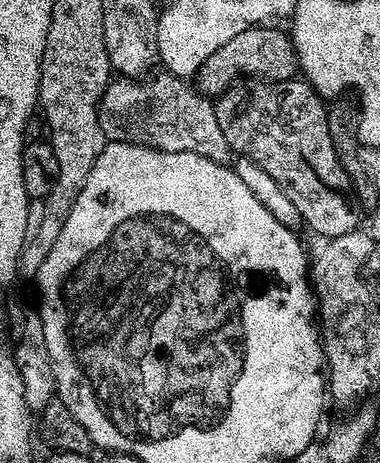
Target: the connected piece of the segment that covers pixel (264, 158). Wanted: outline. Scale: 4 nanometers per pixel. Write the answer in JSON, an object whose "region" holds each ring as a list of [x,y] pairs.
{"region":[[[303,79],[270,81],[253,86],[241,97],[239,88],[233,87],[215,102],[218,124],[226,143],[236,157],[258,163],[258,167],[262,167],[262,171],[286,191],[286,199],[298,207],[298,215],[305,226],[308,224],[324,239],[336,237],[342,232],[342,172],[327,127],[325,102]]]}

